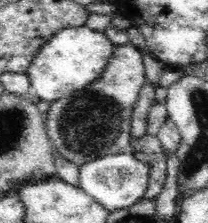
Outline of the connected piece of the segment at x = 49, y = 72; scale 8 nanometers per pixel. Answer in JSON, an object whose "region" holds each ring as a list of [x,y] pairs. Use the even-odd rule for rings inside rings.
{"region":[[[85,24],[57,30],[42,43],[38,54],[34,55],[27,68],[30,92],[38,96],[39,100],[52,102],[88,86],[102,74],[113,50],[114,45],[106,33],[94,31]]]}

